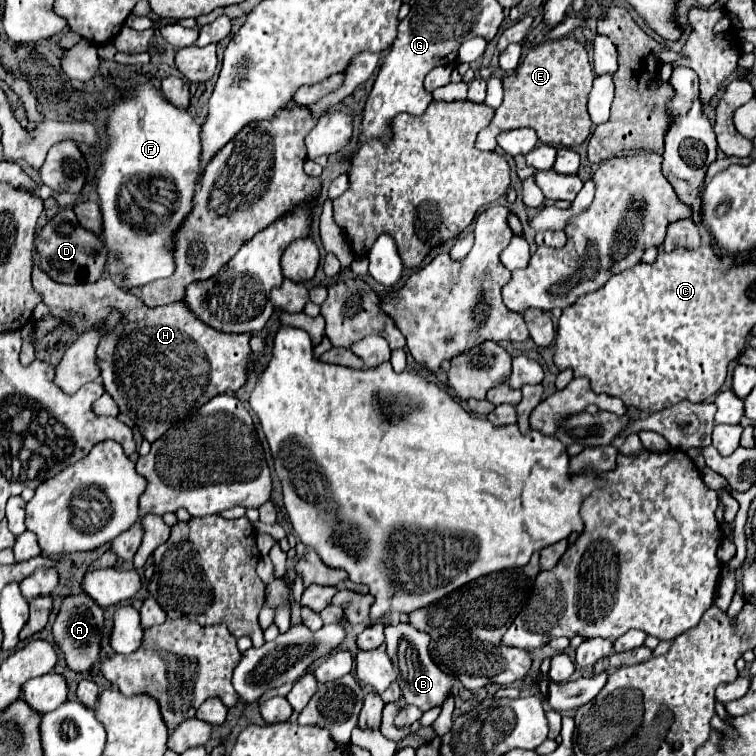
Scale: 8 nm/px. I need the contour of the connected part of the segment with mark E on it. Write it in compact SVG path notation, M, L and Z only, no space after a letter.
M561 38L531 46L515 72L503 78L503 104L495 110L491 124L479 132L475 146L479 150L495 150L495 138L499 132L523 126L533 128L543 144L567 148L583 144L591 132L591 120L587 118L587 94L593 78L595 74L589 64L587 50L575 38Z

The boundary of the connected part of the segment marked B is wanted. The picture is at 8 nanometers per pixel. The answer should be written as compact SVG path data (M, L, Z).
M393 624L385 628L385 644L387 644L387 654L395 666L397 672L397 684L401 686L403 700L409 706L417 706L421 712L427 712L435 706L441 706L445 698L451 694L451 678L443 674L435 662L429 656L429 646L431 638L425 632L415 630L409 624Z

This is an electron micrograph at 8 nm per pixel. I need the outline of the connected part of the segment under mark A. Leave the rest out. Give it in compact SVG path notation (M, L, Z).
M85 594L69 596L63 600L61 612L53 624L53 636L65 654L65 662L75 672L87 672L93 664L99 662L99 642L103 628L103 608L87 598Z

